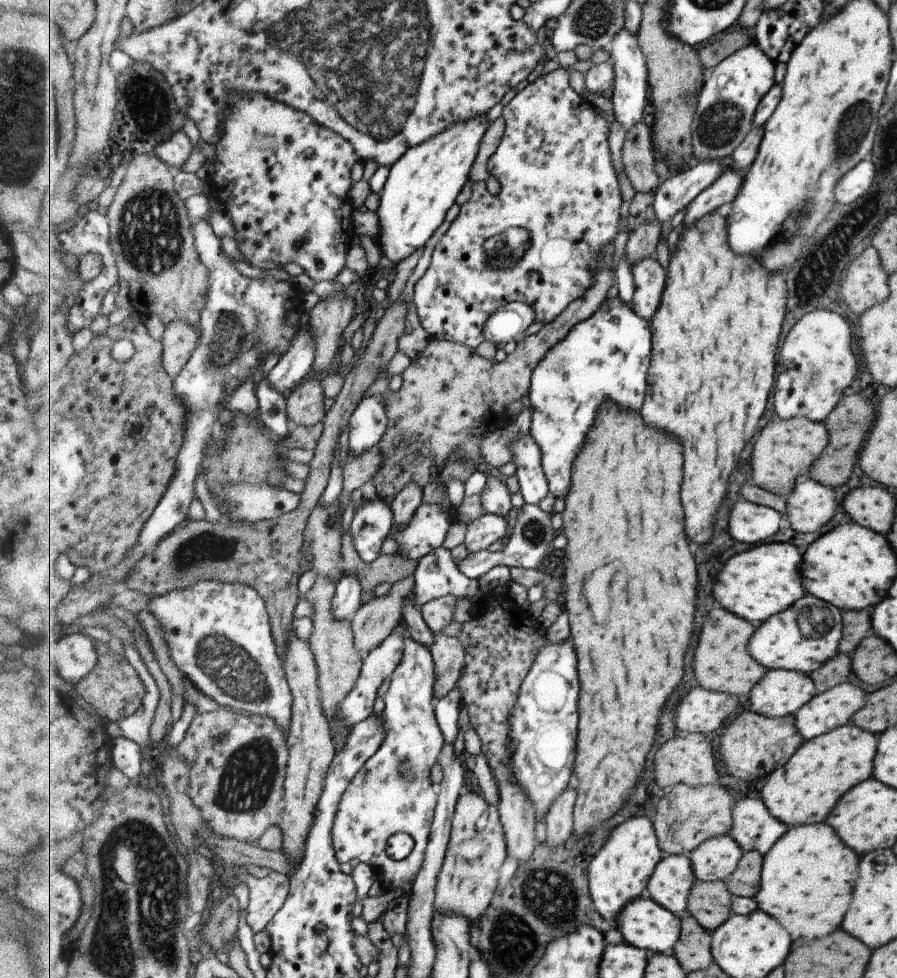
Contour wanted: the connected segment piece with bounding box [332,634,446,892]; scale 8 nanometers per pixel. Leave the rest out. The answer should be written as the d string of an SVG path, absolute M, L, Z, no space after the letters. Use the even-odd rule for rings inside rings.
M406 634L402 661L394 670L388 691L383 697L386 737L379 750L367 760L365 766L347 787L334 820L332 836L338 861L343 864L343 862L357 858L361 863L374 866L379 875L378 880L381 880L381 883L387 881L390 884L383 892L401 886L409 879L413 884L417 879L418 872L422 870L426 858L430 830L434 823L439 800L438 786L434 785L431 780L431 770L437 764L437 760L439 762L446 744L435 708L434 688L436 683L437 670L433 653L425 645L419 644L419 641ZM399 832L413 835L416 842L414 851L403 861L395 861L387 852L389 840Z

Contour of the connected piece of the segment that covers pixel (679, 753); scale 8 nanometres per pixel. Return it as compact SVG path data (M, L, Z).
M685 733L684 736L675 736L664 742L655 758L655 778L657 784L669 791L677 783L685 783L691 787L707 785L719 785L719 778L723 774L723 768L717 770L717 758L713 754L711 740L703 733Z

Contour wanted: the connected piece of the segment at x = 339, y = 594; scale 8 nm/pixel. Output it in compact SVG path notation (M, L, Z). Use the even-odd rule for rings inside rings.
M347 573L338 582L333 599L333 614L338 619L352 619L365 603L362 600L362 584L355 573Z

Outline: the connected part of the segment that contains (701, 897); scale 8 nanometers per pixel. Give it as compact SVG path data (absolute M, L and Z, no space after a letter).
M698 881L690 892L688 911L703 928L714 932L734 914L733 896L726 881Z

